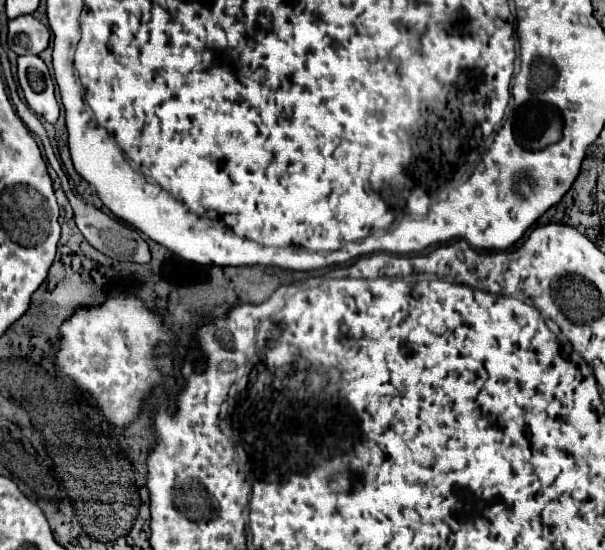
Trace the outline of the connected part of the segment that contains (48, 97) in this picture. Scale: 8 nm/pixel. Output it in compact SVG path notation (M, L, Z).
M25 55L17 59L17 77L27 105L45 121L55 123L59 105L55 99L55 81L39 55Z

